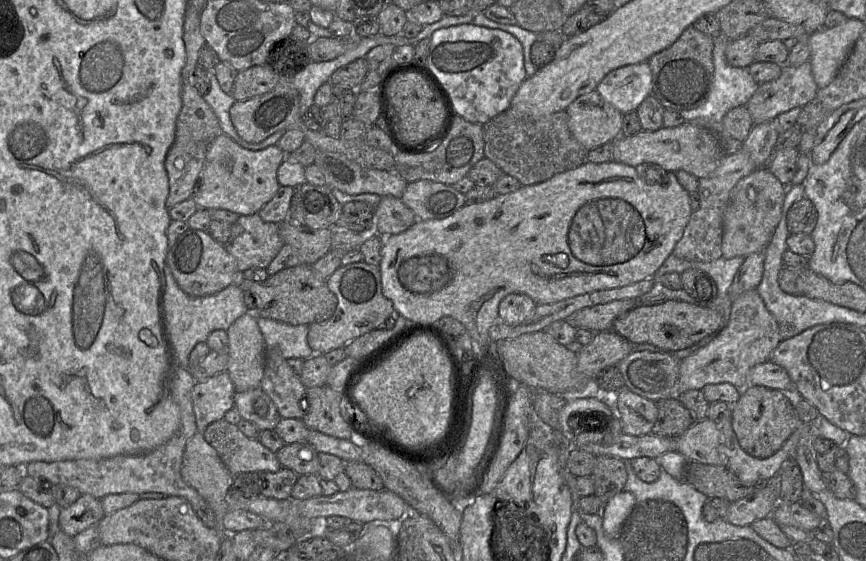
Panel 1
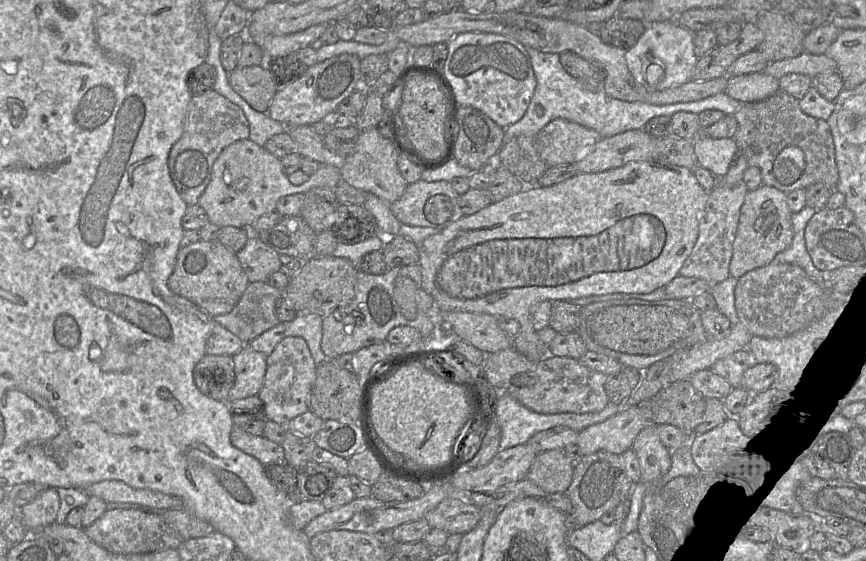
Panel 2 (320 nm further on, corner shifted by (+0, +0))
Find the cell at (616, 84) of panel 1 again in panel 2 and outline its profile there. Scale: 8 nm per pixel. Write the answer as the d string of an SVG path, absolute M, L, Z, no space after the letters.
M675 21L648 24L637 43L625 54L635 81L651 91L661 91L690 81L699 59L695 53L694 37L695 32Z

